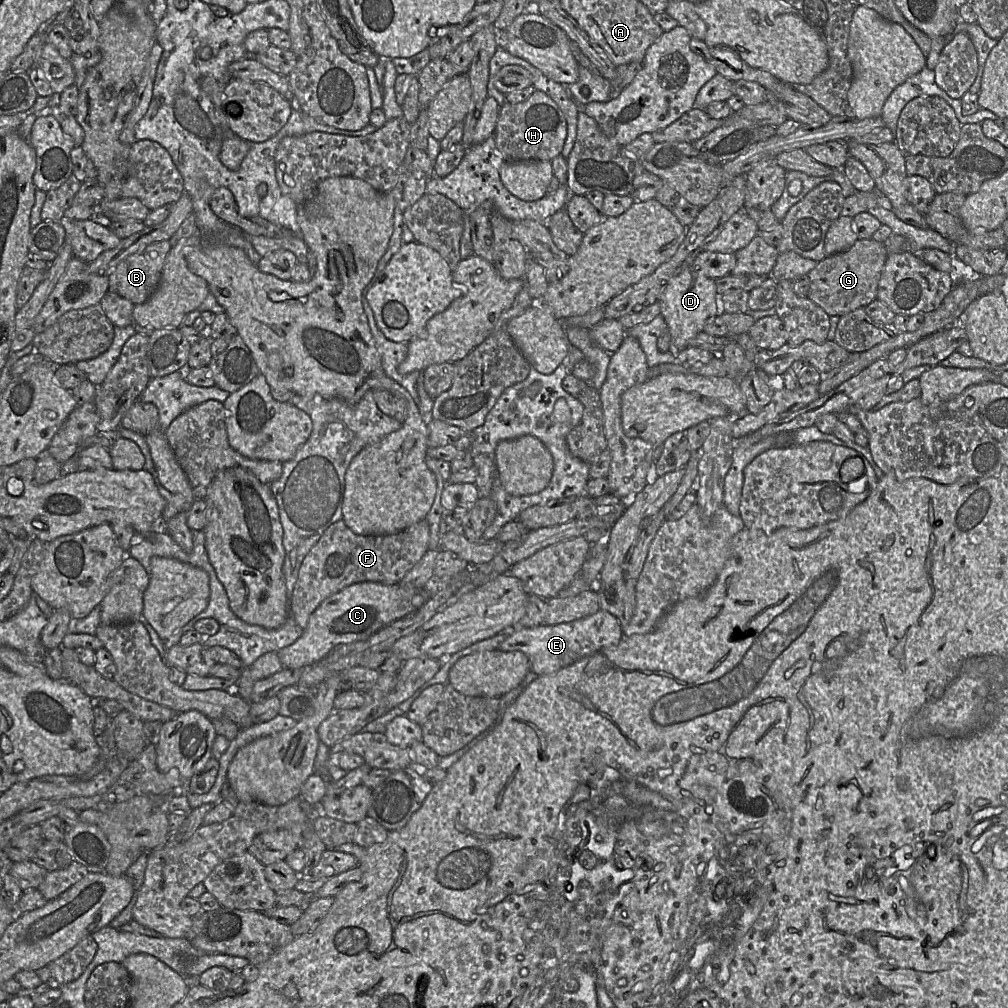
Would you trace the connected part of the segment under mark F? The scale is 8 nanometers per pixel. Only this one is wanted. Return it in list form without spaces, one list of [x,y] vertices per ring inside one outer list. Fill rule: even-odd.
[[[343,519],[331,524],[318,542],[305,556],[290,598],[290,612],[299,626],[305,628],[315,609],[329,596],[359,582],[376,582],[384,585],[399,584],[405,575],[423,558],[429,549],[430,529],[427,520],[421,520],[392,535],[363,536],[354,533]]]

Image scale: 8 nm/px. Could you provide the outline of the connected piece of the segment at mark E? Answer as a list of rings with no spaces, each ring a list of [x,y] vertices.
[[[600,609],[592,615],[572,622],[555,625],[541,624],[534,627],[513,627],[513,630],[508,632],[507,638],[499,645],[499,649],[506,652],[520,651],[524,653],[529,659],[530,670],[535,672],[538,676],[542,676],[556,672],[603,648],[616,645],[623,636],[622,625],[618,618],[610,612]]]

